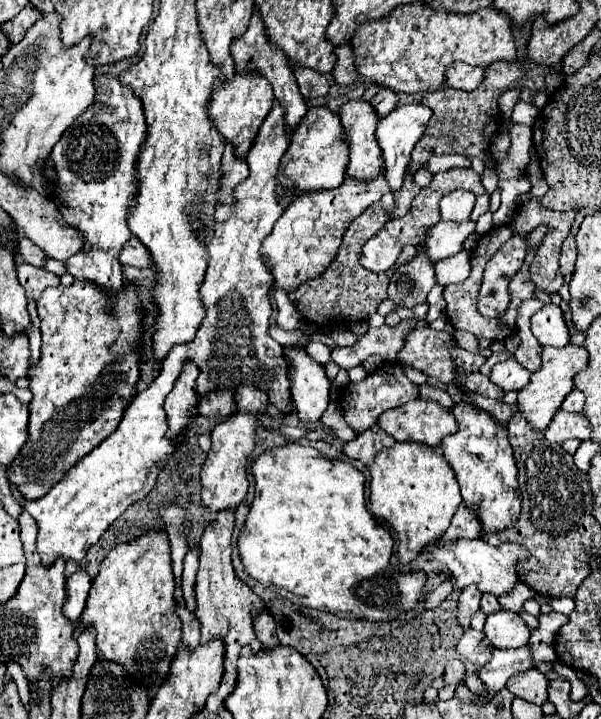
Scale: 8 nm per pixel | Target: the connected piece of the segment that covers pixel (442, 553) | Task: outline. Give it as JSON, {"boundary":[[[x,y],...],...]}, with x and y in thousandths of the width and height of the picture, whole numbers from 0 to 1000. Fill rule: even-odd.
{"boundary":[[[764,748],[760,754],[747,754],[747,757],[720,754],[720,757],[714,757],[714,768],[750,793],[750,798],[760,807],[760,818],[770,821],[780,812],[794,812],[800,823],[817,823],[824,829],[844,826],[857,815],[857,809],[860,809],[857,782],[877,776],[874,762],[867,762],[860,757],[837,754],[830,759],[814,759],[800,748],[790,748],[790,751]]]}

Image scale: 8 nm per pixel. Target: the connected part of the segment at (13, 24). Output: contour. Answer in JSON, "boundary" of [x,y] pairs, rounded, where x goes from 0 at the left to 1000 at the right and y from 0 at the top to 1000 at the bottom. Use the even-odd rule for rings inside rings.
{"boundary":[[[45,6],[15,33],[8,33],[5,42],[15,47],[18,61],[32,58],[42,50],[42,45],[62,31],[62,25],[68,25],[68,19],[62,19],[62,14],[55,14],[55,8]]]}

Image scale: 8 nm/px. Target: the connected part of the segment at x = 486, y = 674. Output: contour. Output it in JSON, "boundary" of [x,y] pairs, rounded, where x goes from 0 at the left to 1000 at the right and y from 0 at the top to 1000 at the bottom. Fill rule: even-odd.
{"boundary":[[[870,898],[860,904],[820,904],[820,915],[797,929],[797,943],[804,946],[810,965],[824,965],[840,957],[844,946],[857,935],[870,935],[887,929],[887,904],[884,898]]]}

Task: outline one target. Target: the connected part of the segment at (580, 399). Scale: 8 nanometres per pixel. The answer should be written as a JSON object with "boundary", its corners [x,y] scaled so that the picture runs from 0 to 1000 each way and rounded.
{"boundary":[[[953,542],[933,562],[933,570],[947,570],[947,573],[970,573],[970,562],[973,562],[973,551],[963,542]]]}

